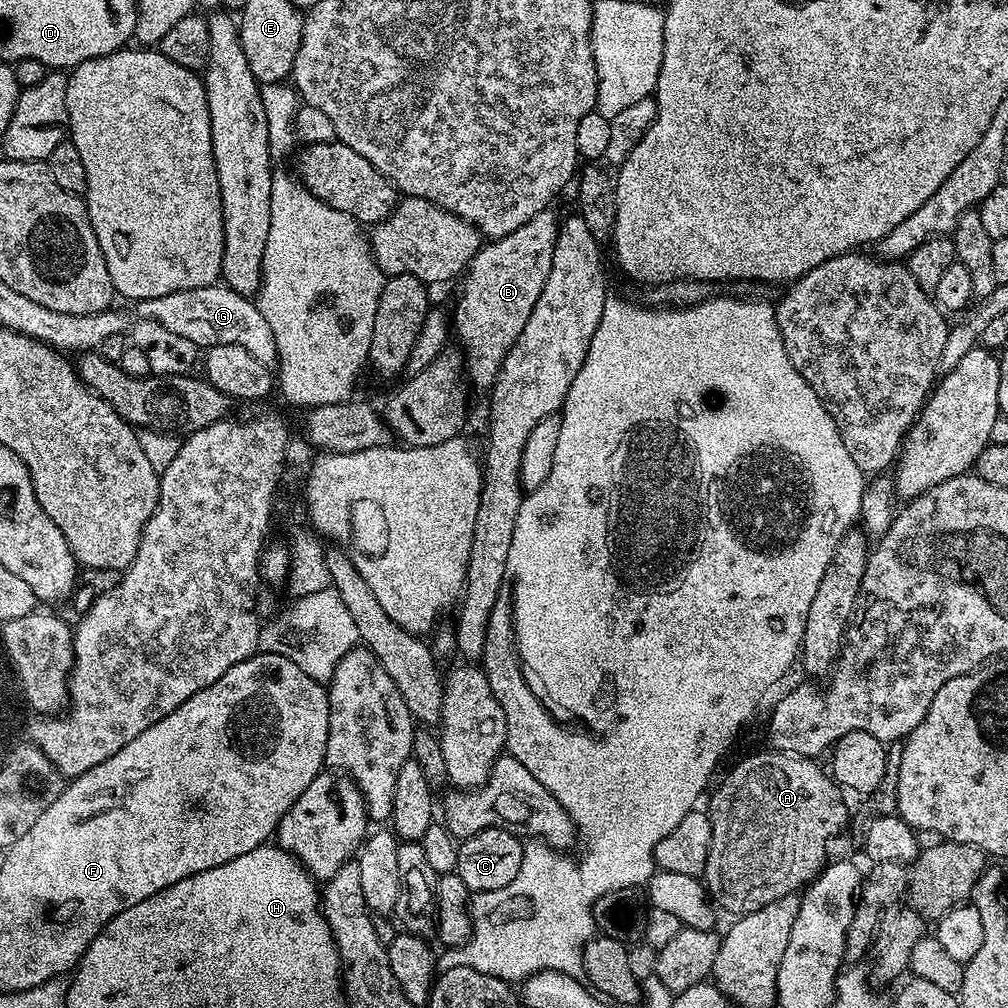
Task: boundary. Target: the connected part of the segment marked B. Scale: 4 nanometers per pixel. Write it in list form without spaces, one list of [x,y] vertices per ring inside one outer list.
[[[545,210],[534,214],[534,218],[530,218],[530,222],[526,222],[526,226],[518,226],[518,230],[514,230],[514,234],[506,234],[500,240],[492,240],[485,243],[481,247],[479,254],[477,254],[468,265],[466,271],[463,273],[462,281],[464,285],[460,288],[460,297],[456,300],[456,313],[451,313],[450,320],[454,325],[454,336],[460,339],[459,347],[462,349],[463,359],[466,361],[466,376],[469,381],[471,379],[478,387],[484,390],[491,389],[496,382],[496,375],[500,373],[502,362],[506,358],[506,354],[510,350],[510,346],[514,346],[514,342],[518,338],[518,334],[522,334],[522,330],[526,327],[527,320],[530,319],[530,310],[534,310],[534,302],[538,302],[538,294],[542,294],[542,286],[546,286],[546,278],[550,278],[550,262],[554,258],[554,242],[556,235],[560,229],[560,220],[558,216],[552,213],[552,210]]]

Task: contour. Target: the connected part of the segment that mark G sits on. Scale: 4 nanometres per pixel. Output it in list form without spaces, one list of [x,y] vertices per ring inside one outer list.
[[[223,282],[194,290],[178,290],[174,294],[162,294],[162,298],[137,300],[134,308],[136,320],[158,322],[168,330],[174,330],[174,334],[190,338],[190,342],[194,342],[197,349],[207,350],[214,344],[242,346],[242,350],[254,354],[254,358],[258,358],[262,366],[271,369],[277,367],[274,330],[270,330],[270,322],[262,318],[262,310],[255,299],[230,290]]]

